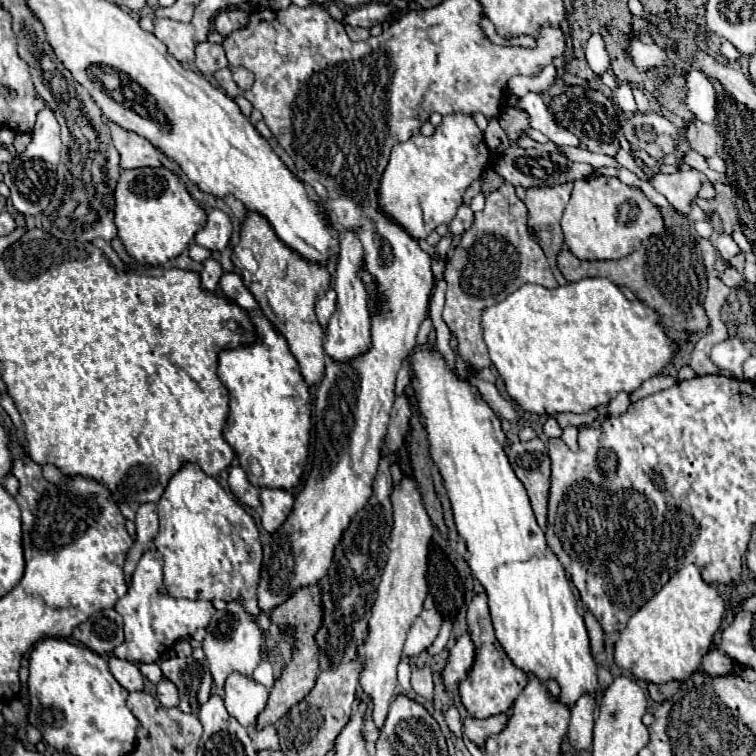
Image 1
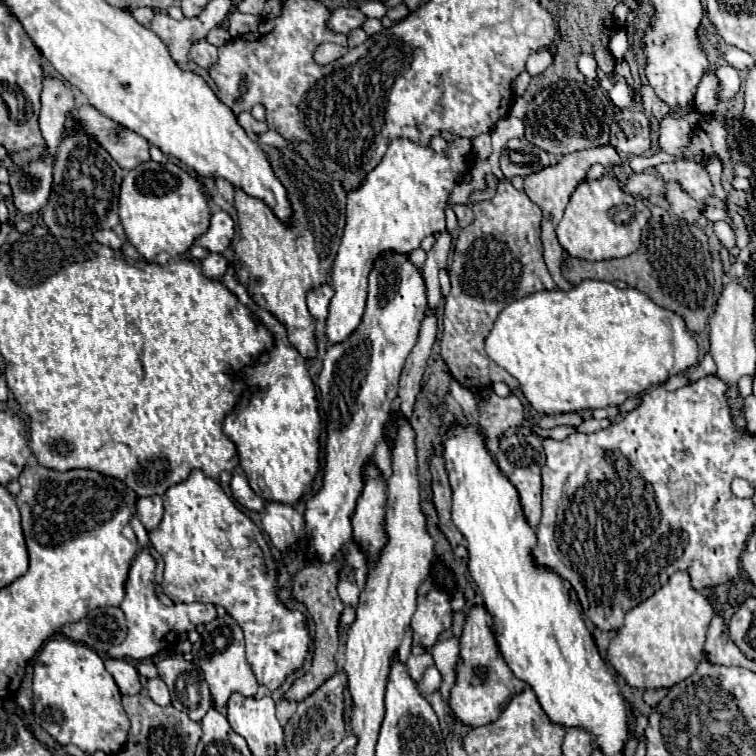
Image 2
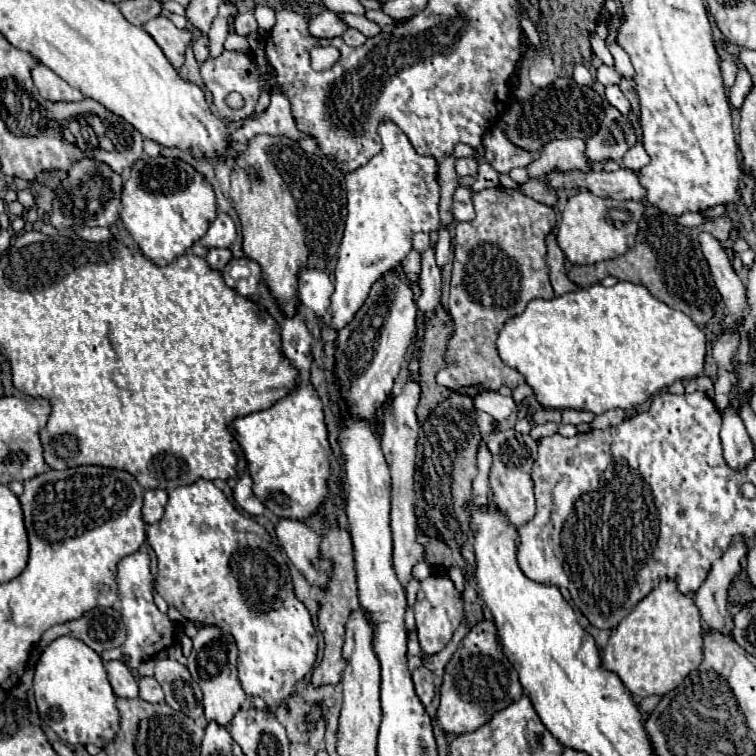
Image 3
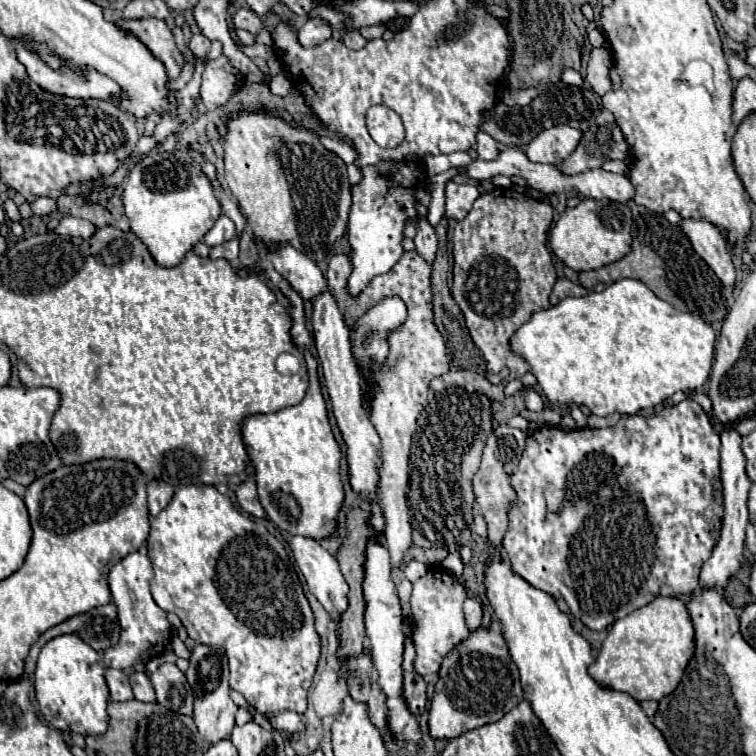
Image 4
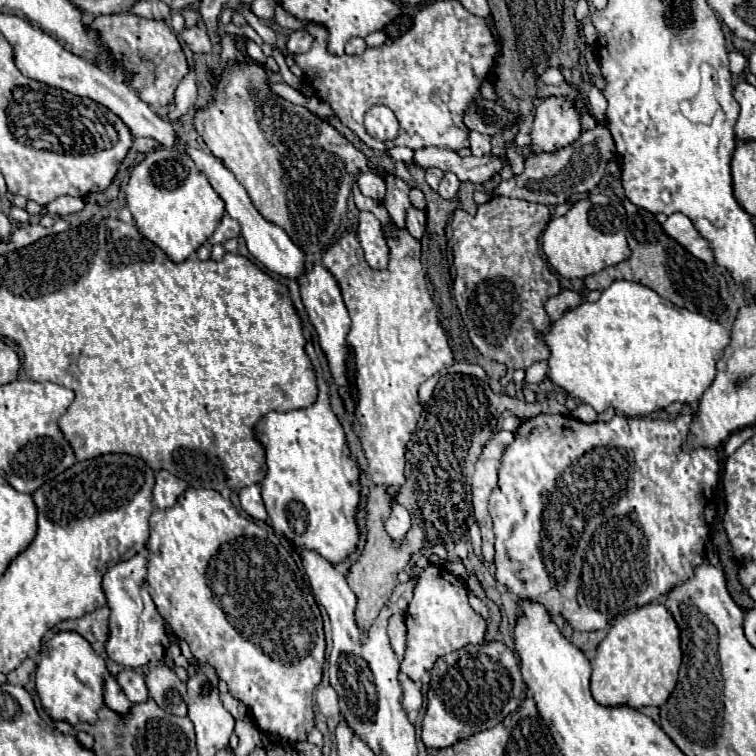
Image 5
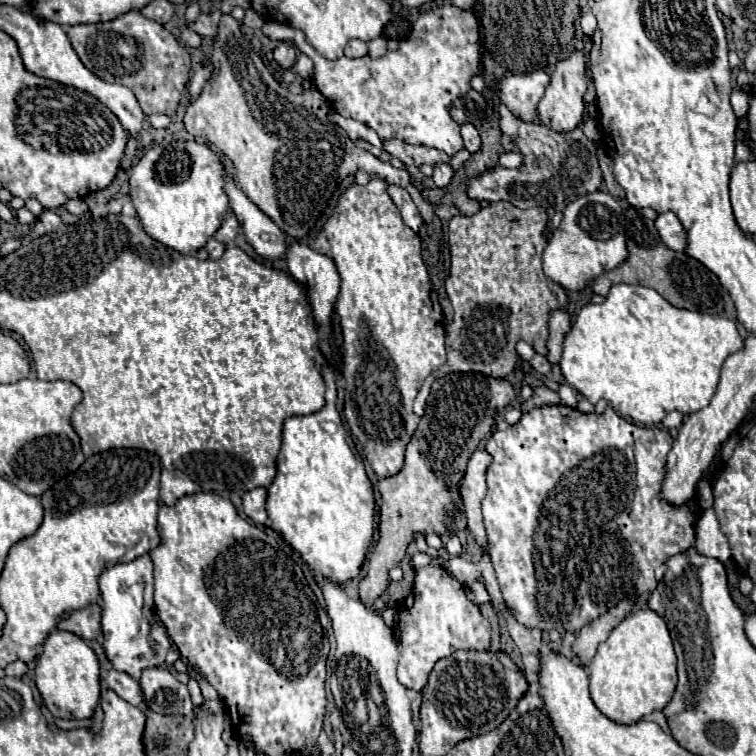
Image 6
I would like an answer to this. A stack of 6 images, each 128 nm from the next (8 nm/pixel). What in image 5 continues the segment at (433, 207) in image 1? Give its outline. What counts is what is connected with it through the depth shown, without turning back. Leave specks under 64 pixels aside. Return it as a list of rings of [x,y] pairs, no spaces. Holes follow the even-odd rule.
[[[372,106],[366,114],[364,114],[364,126],[366,132],[376,138],[376,140],[394,140],[398,136],[400,124],[394,116],[394,112],[388,106]],[[360,212],[358,216],[358,240],[364,250],[366,264],[372,270],[384,270],[388,266],[390,248],[386,244],[380,220],[372,212]]]

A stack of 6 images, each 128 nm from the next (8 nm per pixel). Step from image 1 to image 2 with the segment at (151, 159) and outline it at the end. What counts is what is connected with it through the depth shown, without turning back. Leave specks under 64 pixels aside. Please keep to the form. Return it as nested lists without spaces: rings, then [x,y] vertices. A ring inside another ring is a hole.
[[[80,106],[76,110],[76,120],[80,122],[84,132],[96,136],[98,144],[102,144],[110,152],[110,156],[120,164],[122,170],[132,170],[138,164],[150,160],[150,144],[146,142],[146,138],[102,116],[94,106]]]

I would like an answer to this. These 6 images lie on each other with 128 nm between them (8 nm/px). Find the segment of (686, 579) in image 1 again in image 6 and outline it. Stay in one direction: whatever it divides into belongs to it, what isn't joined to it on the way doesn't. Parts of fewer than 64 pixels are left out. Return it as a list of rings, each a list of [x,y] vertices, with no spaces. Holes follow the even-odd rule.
[[[650,608],[632,612],[610,632],[608,640],[598,646],[598,652],[586,670],[590,676],[590,698],[594,700],[596,708],[610,720],[620,724],[634,724],[644,714],[662,710],[670,702],[676,688],[676,654],[666,622]]]

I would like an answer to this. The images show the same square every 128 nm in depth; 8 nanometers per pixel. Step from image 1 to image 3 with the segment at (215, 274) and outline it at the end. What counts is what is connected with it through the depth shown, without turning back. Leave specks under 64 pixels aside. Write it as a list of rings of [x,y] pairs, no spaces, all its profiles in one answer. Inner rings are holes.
[[[212,248],[212,250],[208,252],[208,256],[206,256],[206,262],[208,262],[208,266],[210,266],[212,270],[218,270],[218,272],[220,272],[220,270],[230,262],[230,258],[232,258],[230,250]]]

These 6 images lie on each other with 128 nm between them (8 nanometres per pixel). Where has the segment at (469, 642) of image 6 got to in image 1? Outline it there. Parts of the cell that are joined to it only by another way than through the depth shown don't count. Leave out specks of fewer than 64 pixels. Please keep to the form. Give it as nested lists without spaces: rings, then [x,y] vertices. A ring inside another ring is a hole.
[[[434,608],[422,610],[408,632],[408,638],[404,644],[406,654],[418,656],[422,650],[426,650],[434,642],[434,638],[438,636],[440,626],[442,626],[442,616],[438,614],[438,610],[434,610]]]

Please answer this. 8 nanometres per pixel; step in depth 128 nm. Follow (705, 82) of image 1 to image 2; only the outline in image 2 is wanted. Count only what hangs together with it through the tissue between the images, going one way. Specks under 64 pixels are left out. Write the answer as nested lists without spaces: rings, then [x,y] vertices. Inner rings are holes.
[[[722,66],[714,70],[714,76],[718,78],[718,96],[720,100],[730,100],[736,96],[740,88],[740,76],[732,66]]]

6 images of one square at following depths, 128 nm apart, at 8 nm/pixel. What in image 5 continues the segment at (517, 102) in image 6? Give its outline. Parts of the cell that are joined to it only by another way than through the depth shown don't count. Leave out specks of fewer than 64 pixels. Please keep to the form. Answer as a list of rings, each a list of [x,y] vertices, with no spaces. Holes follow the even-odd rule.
[[[550,68],[548,72],[544,72],[544,76],[540,78],[540,86],[542,84],[564,84],[566,82],[566,78],[562,76],[562,72],[560,72],[560,68]]]

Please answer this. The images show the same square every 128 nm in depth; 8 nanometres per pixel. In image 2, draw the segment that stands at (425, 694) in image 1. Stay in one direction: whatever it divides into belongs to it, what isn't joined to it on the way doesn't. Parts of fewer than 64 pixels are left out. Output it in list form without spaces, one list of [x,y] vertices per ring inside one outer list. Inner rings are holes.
[[[420,654],[420,656],[410,656],[408,660],[408,674],[414,682],[420,682],[422,680],[422,674],[426,668],[434,666],[434,660],[430,654]]]

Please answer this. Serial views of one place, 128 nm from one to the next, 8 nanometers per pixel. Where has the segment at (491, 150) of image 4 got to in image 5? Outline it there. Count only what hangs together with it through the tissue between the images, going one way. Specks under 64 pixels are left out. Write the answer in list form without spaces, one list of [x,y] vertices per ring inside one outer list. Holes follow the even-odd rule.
[[[470,132],[470,150],[474,156],[490,156],[490,136]]]

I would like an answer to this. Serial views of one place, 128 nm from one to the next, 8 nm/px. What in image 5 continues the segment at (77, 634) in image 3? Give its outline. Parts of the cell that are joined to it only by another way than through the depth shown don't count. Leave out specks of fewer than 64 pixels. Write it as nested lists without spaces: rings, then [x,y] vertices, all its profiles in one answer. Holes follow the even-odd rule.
[[[102,606],[102,608],[96,608],[94,612],[84,614],[82,618],[58,622],[52,628],[52,632],[72,630],[72,632],[78,632],[80,636],[84,636],[90,644],[94,644],[94,642],[102,642],[104,644],[108,640],[108,636],[110,636],[108,618],[110,618],[110,608],[108,606]],[[24,660],[16,670],[8,674],[8,682],[16,686],[26,686],[34,670],[36,670],[36,660]]]

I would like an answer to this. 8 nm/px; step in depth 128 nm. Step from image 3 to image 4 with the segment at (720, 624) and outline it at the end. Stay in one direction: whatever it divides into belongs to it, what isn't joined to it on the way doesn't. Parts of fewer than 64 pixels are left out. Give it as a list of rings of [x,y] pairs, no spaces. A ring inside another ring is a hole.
[[[728,428],[720,434],[722,440],[722,460],[720,460],[720,468],[722,468],[722,484],[724,484],[724,522],[722,522],[722,536],[720,542],[716,544],[710,560],[702,566],[700,572],[700,588],[716,588],[716,590],[724,590],[730,576],[734,576],[740,566],[742,566],[742,554],[744,554],[744,538],[746,538],[746,526],[748,526],[748,508],[746,508],[746,498],[748,498],[748,488],[750,488],[750,480],[746,474],[746,456],[742,452],[742,436],[734,430]]]

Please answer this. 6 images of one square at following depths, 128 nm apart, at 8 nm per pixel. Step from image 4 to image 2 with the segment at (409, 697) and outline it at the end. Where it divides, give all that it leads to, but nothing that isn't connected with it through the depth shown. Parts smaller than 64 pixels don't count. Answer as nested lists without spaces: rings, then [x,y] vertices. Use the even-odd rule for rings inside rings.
[[[432,666],[432,668],[428,668],[428,670],[426,670],[426,674],[424,674],[422,682],[418,684],[418,688],[420,688],[420,692],[422,692],[422,694],[430,694],[430,692],[438,690],[438,688],[440,688],[440,684],[442,684],[442,674],[438,672],[438,668],[436,668],[436,666]]]

